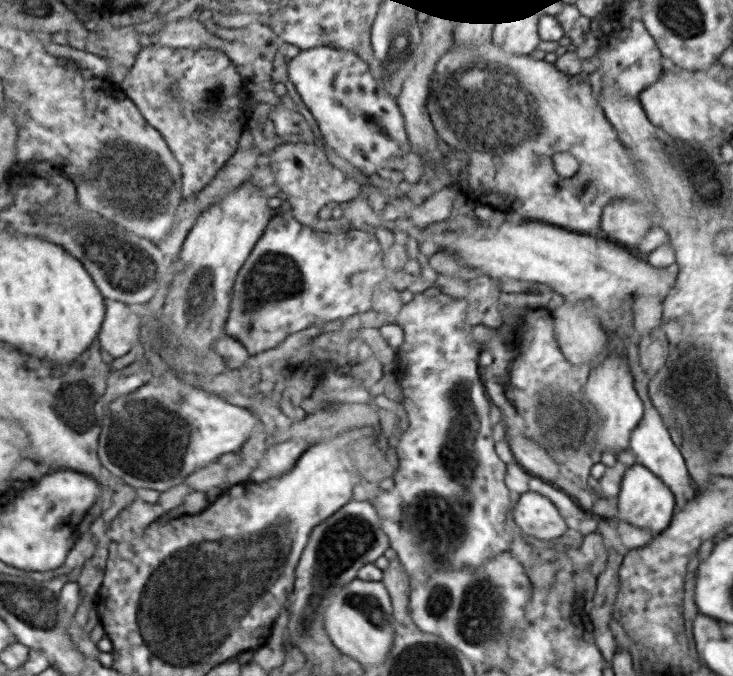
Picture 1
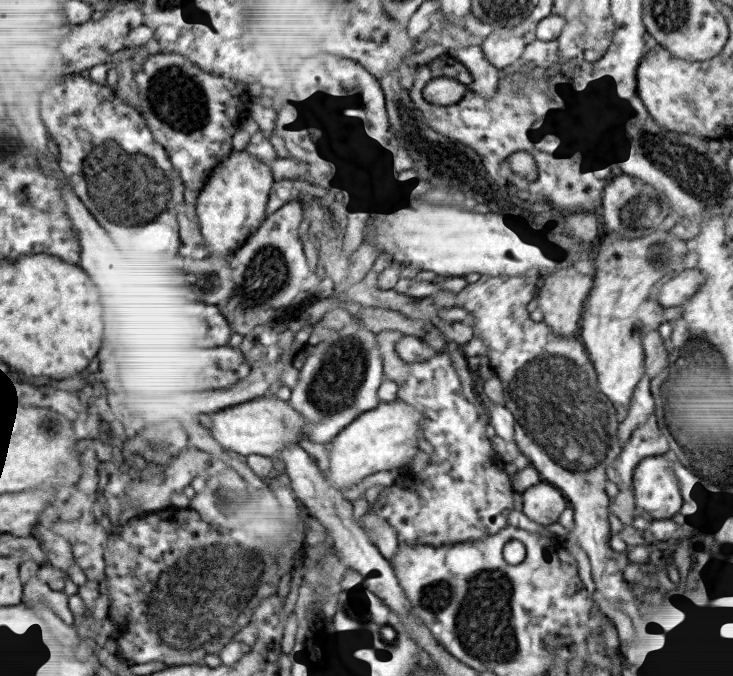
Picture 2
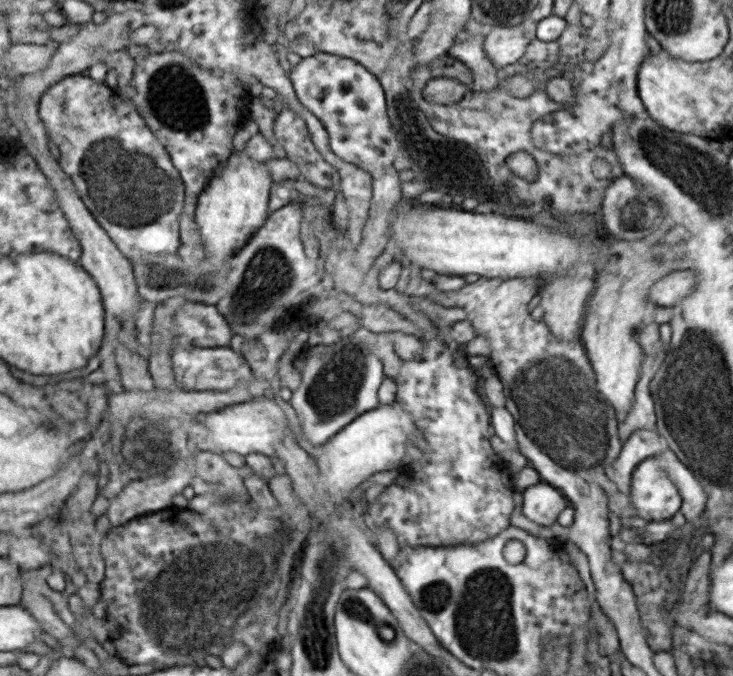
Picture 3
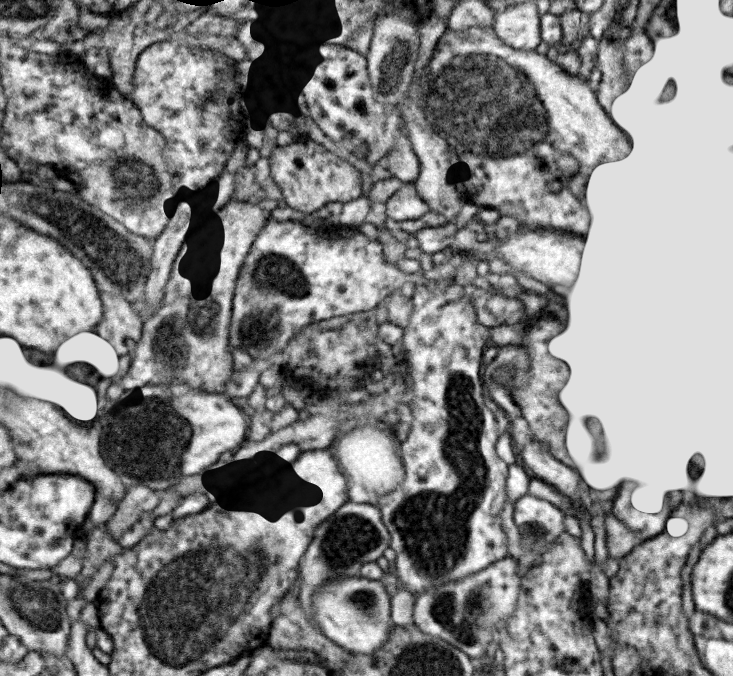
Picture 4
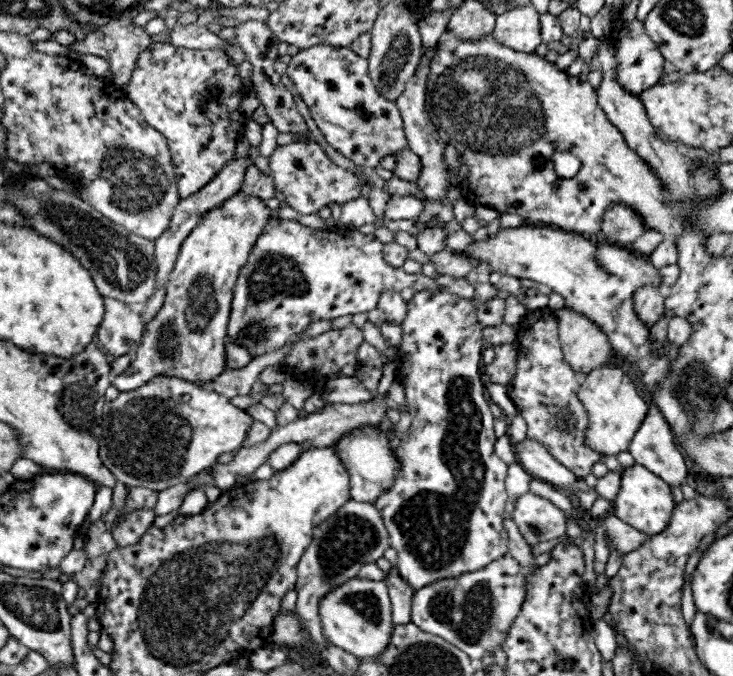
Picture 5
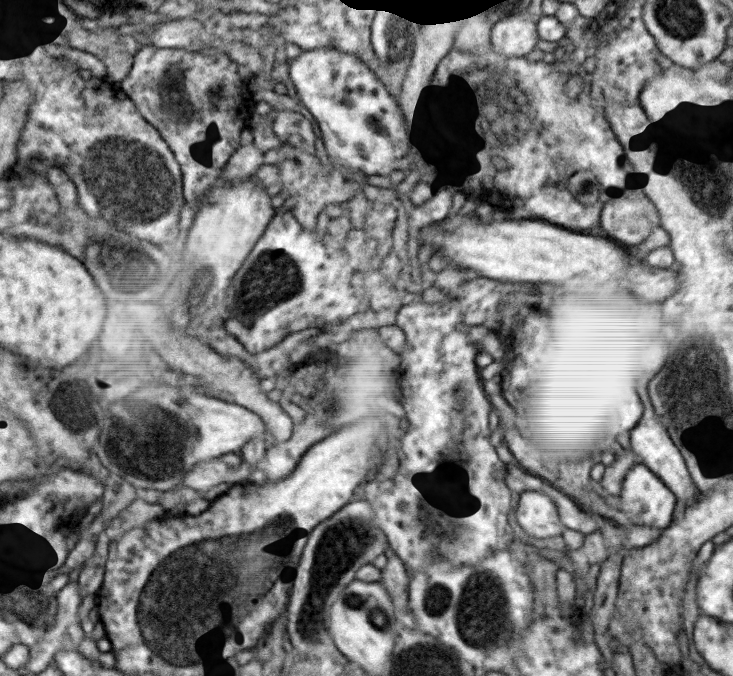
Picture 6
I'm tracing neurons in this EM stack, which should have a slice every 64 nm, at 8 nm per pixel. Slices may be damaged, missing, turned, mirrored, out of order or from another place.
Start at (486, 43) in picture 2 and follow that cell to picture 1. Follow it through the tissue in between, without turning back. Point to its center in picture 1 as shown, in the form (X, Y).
(516, 33)

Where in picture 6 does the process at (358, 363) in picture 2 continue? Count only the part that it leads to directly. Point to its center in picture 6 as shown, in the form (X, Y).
(342, 400)

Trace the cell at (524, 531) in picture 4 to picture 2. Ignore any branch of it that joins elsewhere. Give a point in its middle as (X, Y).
(542, 503)

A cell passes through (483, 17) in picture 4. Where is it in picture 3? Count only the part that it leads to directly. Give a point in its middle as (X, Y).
(471, 53)

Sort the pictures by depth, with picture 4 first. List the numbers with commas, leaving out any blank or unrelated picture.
4, 5, 1, 6, 3, 2

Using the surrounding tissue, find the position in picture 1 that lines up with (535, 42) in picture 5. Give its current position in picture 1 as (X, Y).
(535, 42)

